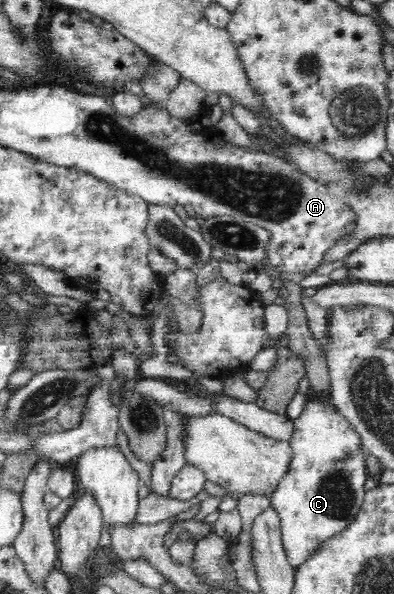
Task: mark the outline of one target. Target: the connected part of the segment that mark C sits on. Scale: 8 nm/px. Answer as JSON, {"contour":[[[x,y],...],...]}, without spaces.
{"contour":[[[309,396],[301,415],[293,422],[295,433],[289,441],[293,448],[293,461],[287,475],[281,479],[279,487],[271,495],[270,502],[280,519],[282,543],[287,560],[297,572],[325,543],[344,533],[359,513],[366,492],[363,486],[368,479],[368,467],[367,453],[362,449],[360,437],[329,400]]]}

